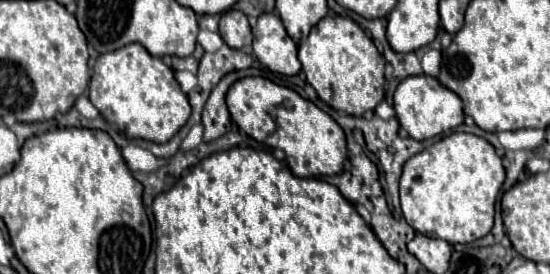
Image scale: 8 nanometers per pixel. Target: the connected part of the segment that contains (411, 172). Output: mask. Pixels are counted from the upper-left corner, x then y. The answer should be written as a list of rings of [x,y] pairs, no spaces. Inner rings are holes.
[[[451,133],[419,155],[413,155],[405,167],[399,181],[399,195],[402,215],[407,223],[421,235],[439,237],[447,243],[471,243],[485,237],[493,227],[495,201],[499,189],[505,181],[505,169],[495,147],[485,139],[471,133]]]

